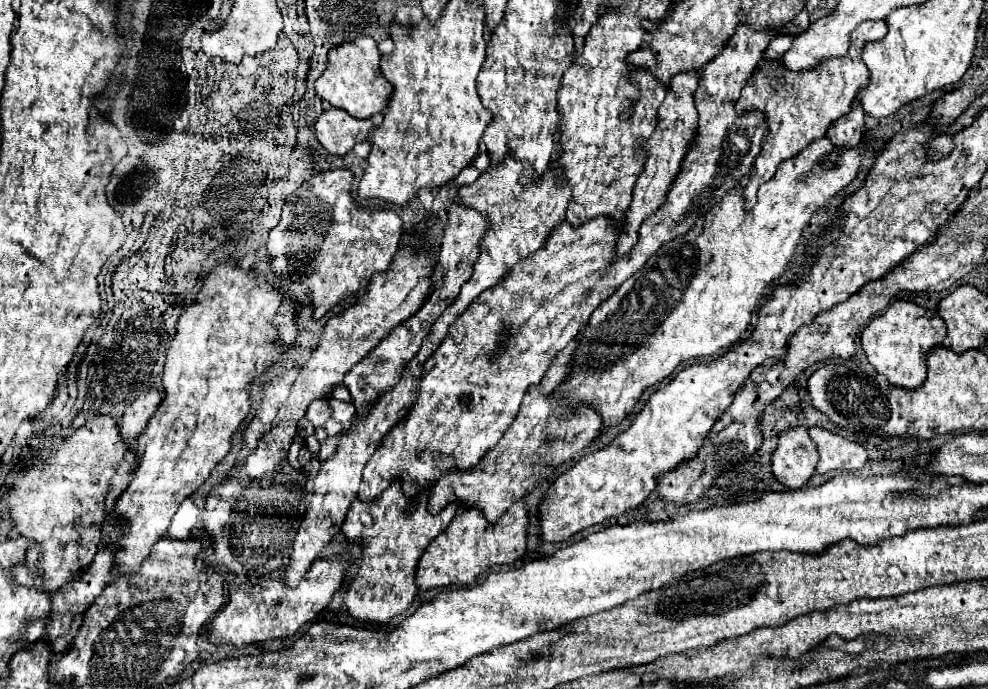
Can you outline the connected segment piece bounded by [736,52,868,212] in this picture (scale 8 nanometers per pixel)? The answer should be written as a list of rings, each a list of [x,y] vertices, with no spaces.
[[[850,52],[844,60],[828,60],[828,64],[820,68],[820,72],[780,72],[776,64],[778,60],[760,62],[752,78],[742,88],[740,100],[736,102],[738,116],[742,116],[744,112],[758,110],[764,114],[768,124],[768,136],[762,142],[762,150],[754,160],[748,184],[742,192],[746,212],[754,208],[760,184],[772,178],[776,166],[782,160],[800,154],[814,140],[824,138],[828,126],[850,112],[850,104],[856,100],[864,84],[868,84],[868,68],[864,68],[860,52]]]

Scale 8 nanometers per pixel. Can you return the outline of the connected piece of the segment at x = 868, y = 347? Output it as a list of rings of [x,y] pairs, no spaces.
[[[896,299],[886,308],[884,316],[874,318],[862,332],[862,348],[868,356],[868,362],[876,368],[878,374],[888,378],[890,384],[916,390],[926,380],[926,356],[942,346],[946,338],[944,320],[932,320],[934,312],[920,308],[911,301]]]

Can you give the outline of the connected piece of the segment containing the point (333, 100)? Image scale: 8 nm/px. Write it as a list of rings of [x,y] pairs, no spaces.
[[[360,36],[358,40],[344,42],[328,52],[328,64],[322,76],[316,80],[316,96],[326,100],[334,108],[346,110],[354,118],[372,118],[376,112],[382,112],[388,102],[392,88],[388,80],[380,74],[380,52],[374,38]]]

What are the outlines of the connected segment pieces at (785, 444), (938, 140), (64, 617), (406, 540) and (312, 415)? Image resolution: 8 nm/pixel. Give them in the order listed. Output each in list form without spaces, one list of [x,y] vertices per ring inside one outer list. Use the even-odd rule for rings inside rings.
[[[792,428],[780,434],[778,448],[772,454],[772,474],[786,488],[804,486],[818,462],[816,446],[812,444],[806,428]]]
[[[936,136],[932,142],[928,142],[928,148],[930,148],[930,152],[928,152],[928,160],[942,160],[944,156],[948,156],[950,152],[952,152],[952,148],[954,148],[954,144],[952,144],[952,136]]]
[[[106,546],[102,552],[98,552],[94,556],[94,562],[90,564],[90,568],[86,572],[80,574],[78,580],[68,582],[68,586],[64,586],[60,592],[52,594],[52,612],[50,612],[50,618],[46,624],[48,646],[52,648],[52,652],[64,652],[64,648],[68,648],[68,644],[74,640],[74,636],[82,624],[86,608],[96,600],[96,596],[100,596],[100,592],[108,586],[108,582],[114,580],[112,560],[114,560],[114,548]]]
[[[392,482],[392,486],[372,502],[352,504],[344,524],[342,534],[348,542],[354,542],[362,548],[360,570],[350,580],[348,592],[344,596],[344,606],[348,614],[368,626],[388,628],[396,616],[406,612],[414,602],[418,590],[414,584],[416,564],[424,548],[452,522],[456,514],[456,506],[446,506],[440,514],[432,516],[428,512],[428,494],[420,494],[416,502],[416,510],[410,516],[404,516],[404,510],[410,510],[412,502],[402,494],[400,482]]]
[[[314,400],[314,402],[308,406],[306,418],[308,418],[314,426],[322,426],[330,416],[332,416],[332,408],[330,408],[330,402],[328,402],[328,400]]]

